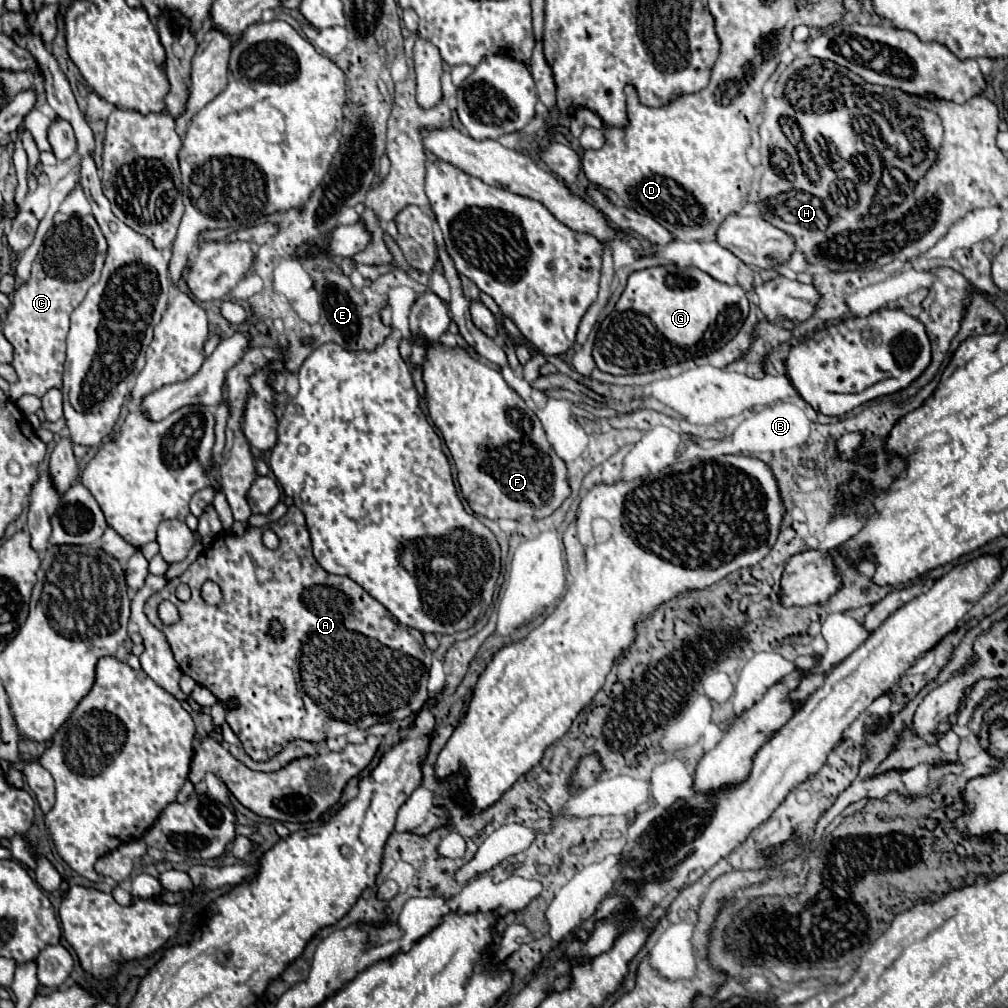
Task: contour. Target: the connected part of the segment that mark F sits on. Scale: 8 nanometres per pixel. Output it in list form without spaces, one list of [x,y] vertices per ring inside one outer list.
[[[437,344],[427,348],[427,358],[423,362],[423,380],[427,386],[429,416],[441,430],[443,440],[451,450],[459,474],[461,492],[475,514],[487,516],[491,520],[521,516],[547,518],[563,504],[563,500],[571,494],[565,462],[559,460],[559,456],[547,442],[547,436],[535,412],[513,388],[507,386],[497,368],[471,358],[461,348],[445,348]]]

